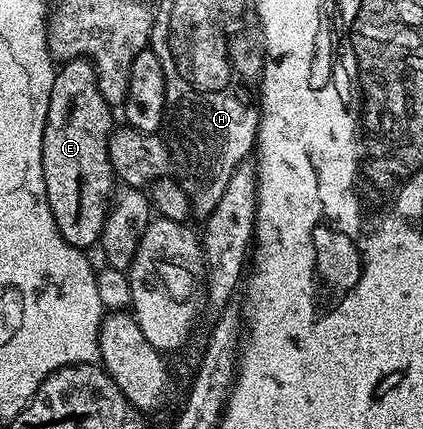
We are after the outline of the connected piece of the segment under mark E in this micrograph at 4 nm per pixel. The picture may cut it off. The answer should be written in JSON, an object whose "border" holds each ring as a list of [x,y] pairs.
{"border":[[[76,59],[74,61],[65,61],[58,66],[55,78],[53,79],[53,91],[49,91],[49,111],[45,119],[45,131],[43,132],[43,174],[45,175],[45,191],[49,199],[49,211],[53,211],[53,219],[57,223],[57,231],[61,231],[61,235],[65,239],[65,243],[69,243],[73,247],[84,251],[90,250],[90,245],[94,246],[98,242],[99,236],[103,234],[103,224],[107,218],[109,202],[113,196],[113,190],[117,185],[115,172],[111,169],[111,160],[109,159],[109,139],[113,132],[113,124],[111,125],[112,106],[105,103],[105,99],[101,95],[101,87],[97,83],[97,75],[95,67],[86,59]]]}

